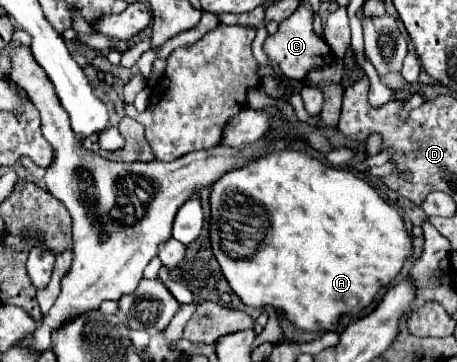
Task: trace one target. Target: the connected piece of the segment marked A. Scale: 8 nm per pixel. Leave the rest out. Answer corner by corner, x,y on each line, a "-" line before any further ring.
286,150
286,152
264,154
256,160
252,160
246,168
238,168
238,170
232,170
232,172
224,174
212,186
210,206
212,206
210,240
212,240
214,256
220,262
220,268
224,272
224,278
228,280
230,288
240,296
240,300
246,306
252,306
252,308
258,308
258,310
262,310
266,306
272,306
276,312
282,312
284,318
290,324
294,324
300,332
332,332
332,330
336,330
336,326
340,322
340,316
349,315
352,318
357,318
361,310
376,298
376,294
394,280
394,276
402,270
404,262
412,256
412,238
404,228
402,216
390,204
386,204
372,186
368,186
364,180
360,180
352,172
332,168
332,166
324,166
322,162
310,158
304,152

